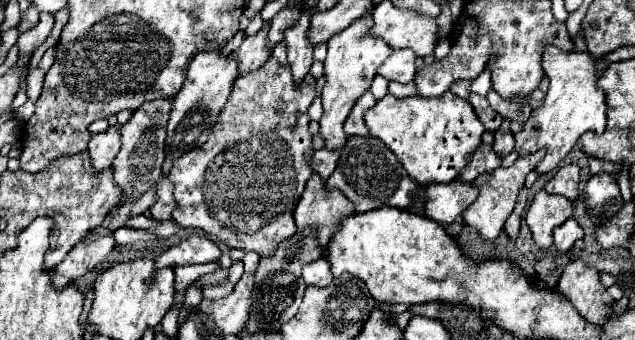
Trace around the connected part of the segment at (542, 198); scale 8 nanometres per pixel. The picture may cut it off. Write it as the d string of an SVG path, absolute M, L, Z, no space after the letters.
M539 191L525 215L525 221L533 233L533 241L547 249L553 243L553 229L563 225L573 215L573 203L563 195L551 195Z

